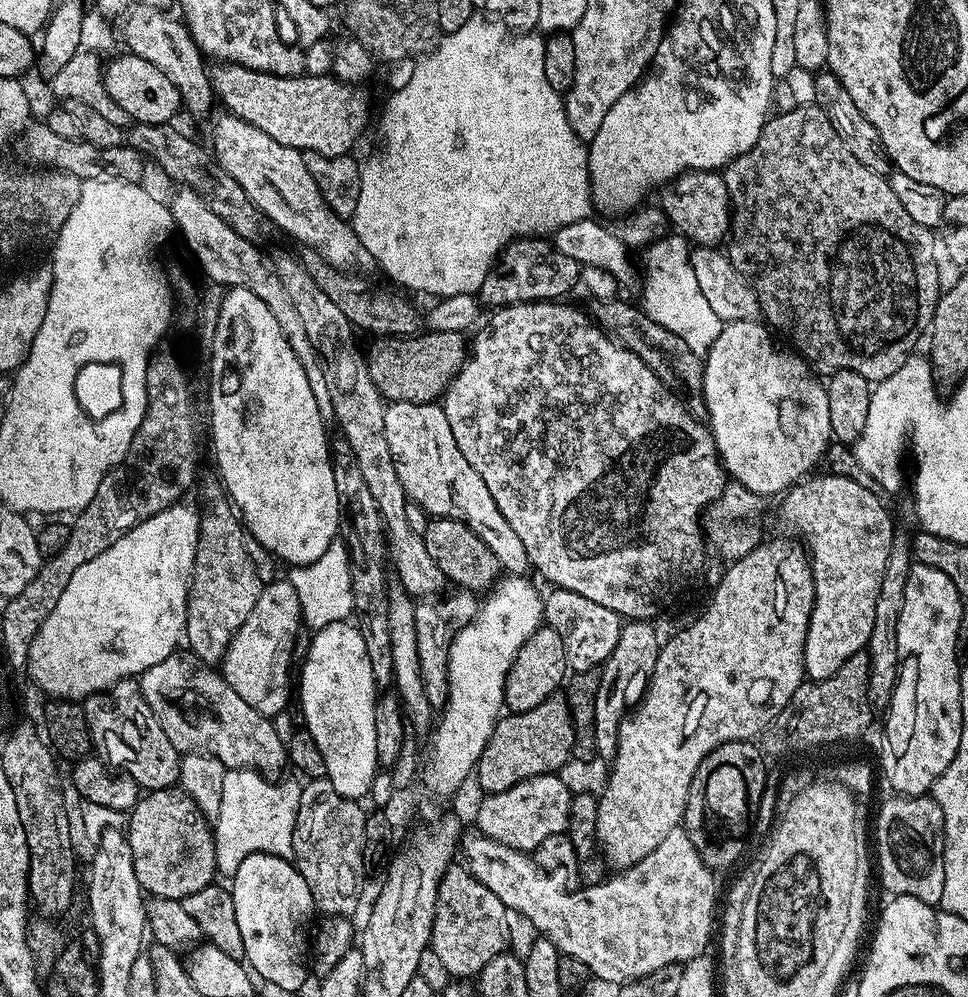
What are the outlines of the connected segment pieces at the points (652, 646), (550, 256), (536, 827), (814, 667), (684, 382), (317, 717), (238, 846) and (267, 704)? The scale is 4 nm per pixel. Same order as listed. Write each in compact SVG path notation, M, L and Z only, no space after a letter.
M646 620L627 621L620 629L618 645L601 665L598 692L595 700L595 734L599 759L613 759L617 750L617 734L627 710L639 703L652 680L654 666L662 647L654 628Z
M517 238L502 249L498 262L486 274L478 299L481 305L495 310L509 304L530 304L538 300L559 301L572 287L581 283L581 263L574 258L566 258L544 238Z
M551 775L530 777L502 793L485 795L476 812L475 827L494 842L517 848L520 852L535 853L538 842L550 834L565 831L573 793L564 784L556 788Z
M816 474L793 484L783 493L780 504L780 520L806 545L807 557L811 561L814 600L809 626L806 630L804 647L804 675L815 682L830 678L854 654L865 651L874 627L875 607L886 570L887 558L891 552L894 527L888 517L889 509L879 504L876 494L852 481L844 474L837 480L820 480Z
M622 298L593 299L590 305L590 315L595 323L624 347L638 354L638 358L642 358L642 362L646 362L646 366L654 370L654 374L664 385L680 384L679 391L693 416L707 417L708 408L704 405L704 361L698 354L694 354L694 350L690 350L690 346L686 346L686 342L682 342L682 338L678 338L678 334L666 330L666 326L658 326L658 322L644 313L643 307L636 305L635 308Z
M339 620L315 629L309 652L298 670L303 727L318 742L318 750L322 750L326 778L347 800L363 801L378 771L374 750L378 689L359 627L348 620Z
M230 768L222 778L222 806L214 818L216 863L221 873L232 874L247 855L265 852L292 856L294 830L298 818L301 781L284 780L275 784L254 768Z
M287 578L265 583L261 596L246 622L233 634L222 661L224 680L246 702L264 716L276 717L290 698L290 668L293 667L296 632L302 628L300 603L294 586Z

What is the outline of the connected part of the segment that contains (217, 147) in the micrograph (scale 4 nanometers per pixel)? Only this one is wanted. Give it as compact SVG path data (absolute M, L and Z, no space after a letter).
M224 114L213 126L210 148L222 170L226 170L242 190L246 190L246 198L254 202L257 210L286 235L304 244L300 246L318 253L335 268L368 270L364 268L373 267L370 250L362 246L351 223L345 217L337 216L324 201L322 190L314 174L310 174L304 153L299 148L282 146L282 142L274 142L274 138L258 130L258 126L250 126L231 114Z

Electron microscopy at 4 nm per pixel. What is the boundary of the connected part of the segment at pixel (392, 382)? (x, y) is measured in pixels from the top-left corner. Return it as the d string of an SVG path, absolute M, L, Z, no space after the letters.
M431 330L421 331L414 336L386 336L373 339L372 345L366 348L366 359L370 378L374 386L378 386L380 395L385 401L414 402L415 404L430 404L439 401L444 395L448 382L460 373L460 367L468 359L470 351L469 341L463 332L434 332Z

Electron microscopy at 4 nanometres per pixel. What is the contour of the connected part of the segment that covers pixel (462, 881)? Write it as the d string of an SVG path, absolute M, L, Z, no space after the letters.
M449 865L440 880L429 940L431 955L436 956L452 978L466 980L468 976L479 975L486 962L505 951L509 945L507 912L502 900L478 882L465 865Z

